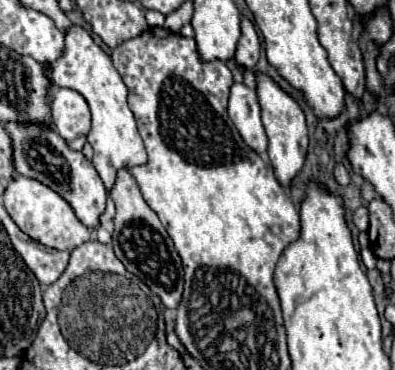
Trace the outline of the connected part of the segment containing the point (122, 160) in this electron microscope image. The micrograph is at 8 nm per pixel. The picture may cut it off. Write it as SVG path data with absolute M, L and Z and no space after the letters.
M70 25L66 29L64 51L50 65L50 71L52 81L58 87L76 89L88 101L92 111L92 129L88 133L88 143L94 147L92 163L108 187L114 183L118 169L130 169L134 165L146 163L146 151L136 129L136 119L126 103L128 89L120 73L114 69L110 57L94 43L92 35L84 27Z

